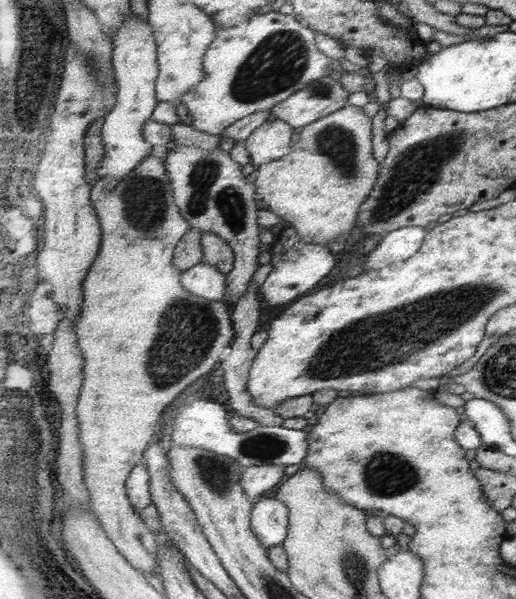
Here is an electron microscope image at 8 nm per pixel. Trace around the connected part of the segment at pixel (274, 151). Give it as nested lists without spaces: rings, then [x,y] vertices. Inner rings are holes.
[[[273,118],[254,130],[246,140],[252,165],[259,167],[279,161],[292,152],[295,128],[283,119]]]

